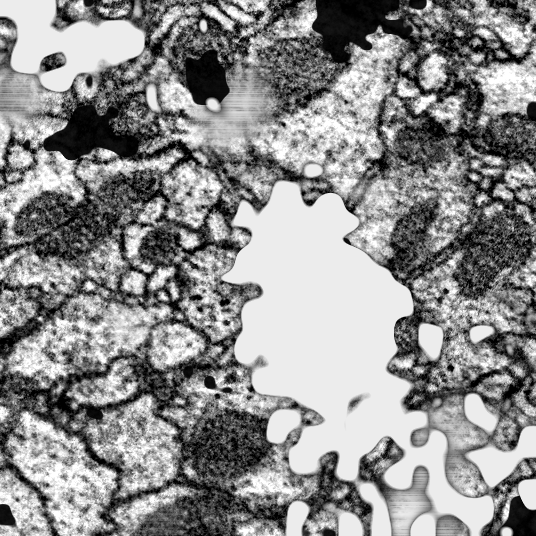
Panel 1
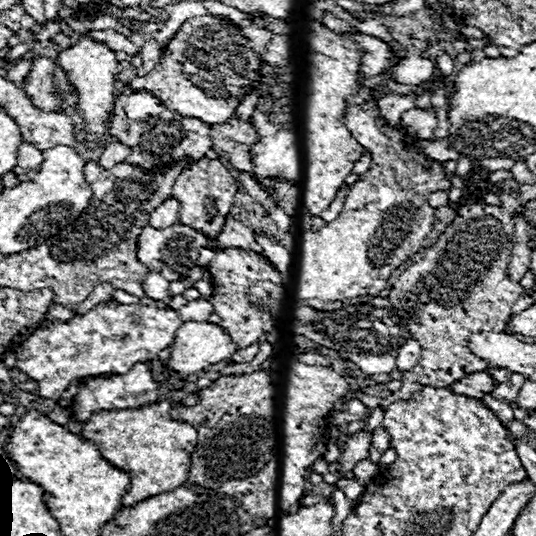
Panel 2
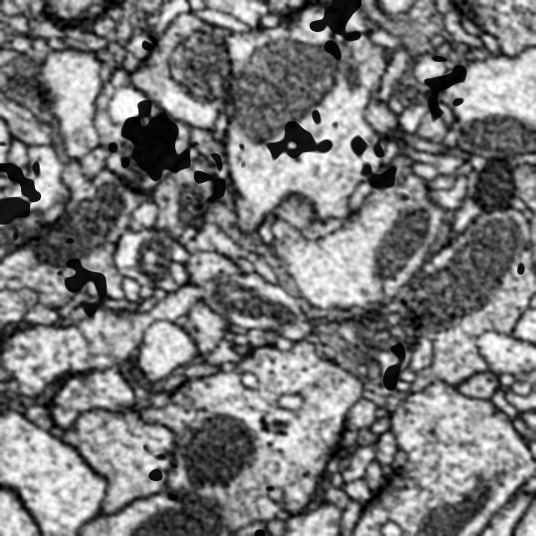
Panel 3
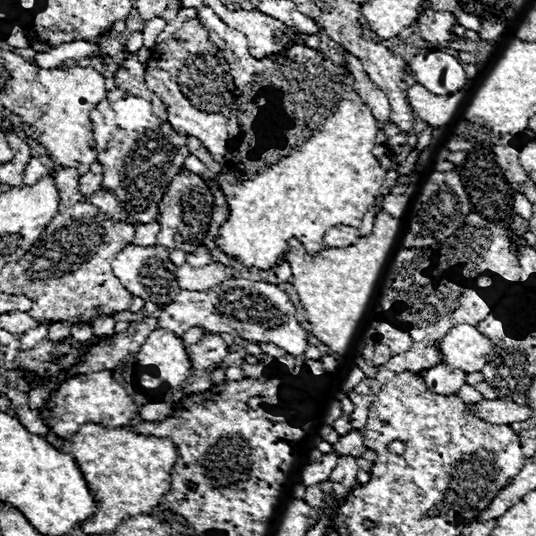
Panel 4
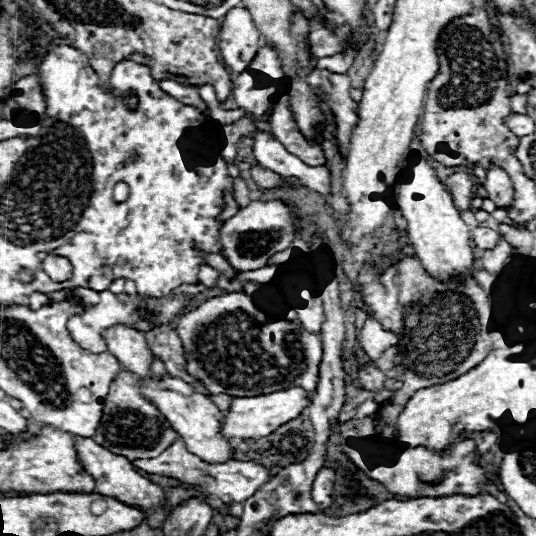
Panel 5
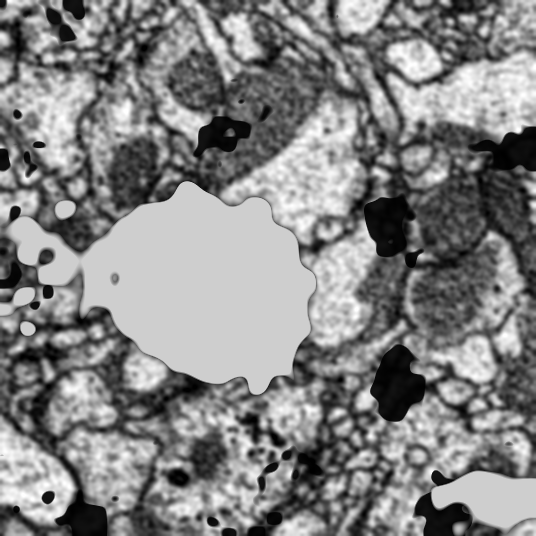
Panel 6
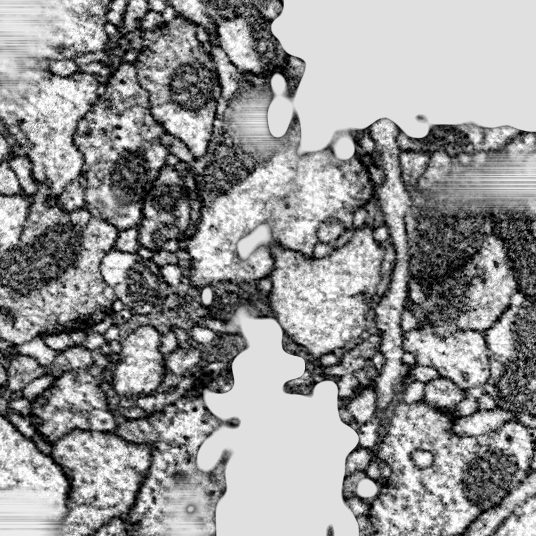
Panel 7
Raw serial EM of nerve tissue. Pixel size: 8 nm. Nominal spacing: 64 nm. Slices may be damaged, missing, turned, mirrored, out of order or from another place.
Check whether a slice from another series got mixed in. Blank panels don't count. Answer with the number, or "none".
5

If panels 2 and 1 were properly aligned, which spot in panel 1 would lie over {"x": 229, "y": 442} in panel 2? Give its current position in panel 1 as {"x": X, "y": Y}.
{"x": 211, "y": 442}

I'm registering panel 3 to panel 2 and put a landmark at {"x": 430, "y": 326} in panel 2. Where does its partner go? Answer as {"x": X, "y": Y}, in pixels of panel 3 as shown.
{"x": 447, "y": 326}

